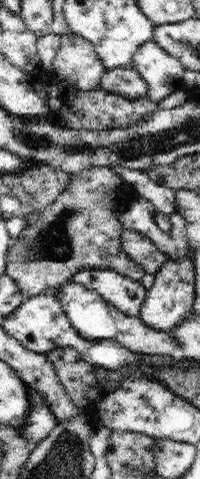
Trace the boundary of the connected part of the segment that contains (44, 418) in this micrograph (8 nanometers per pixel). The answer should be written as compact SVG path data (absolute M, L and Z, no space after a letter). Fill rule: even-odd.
M28 389L30 409L24 422L23 435L31 448L35 448L58 425L57 417L53 415L49 403L43 399L43 395L35 389Z

